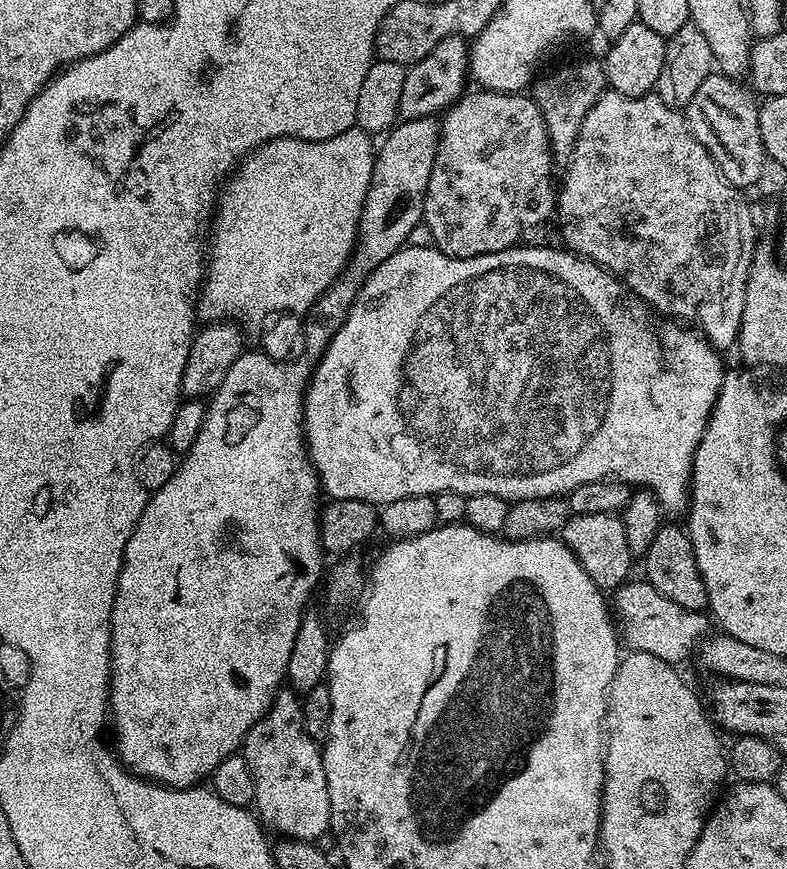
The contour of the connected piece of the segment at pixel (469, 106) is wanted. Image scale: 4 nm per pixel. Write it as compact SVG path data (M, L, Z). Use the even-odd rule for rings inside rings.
M469 91L461 96L439 121L440 141L424 199L422 224L427 235L432 235L431 243L447 256L458 258L474 258L513 247L523 232L538 227L548 215L551 217L558 203L558 184L552 181L552 147L542 110L528 94L476 91L480 92Z

